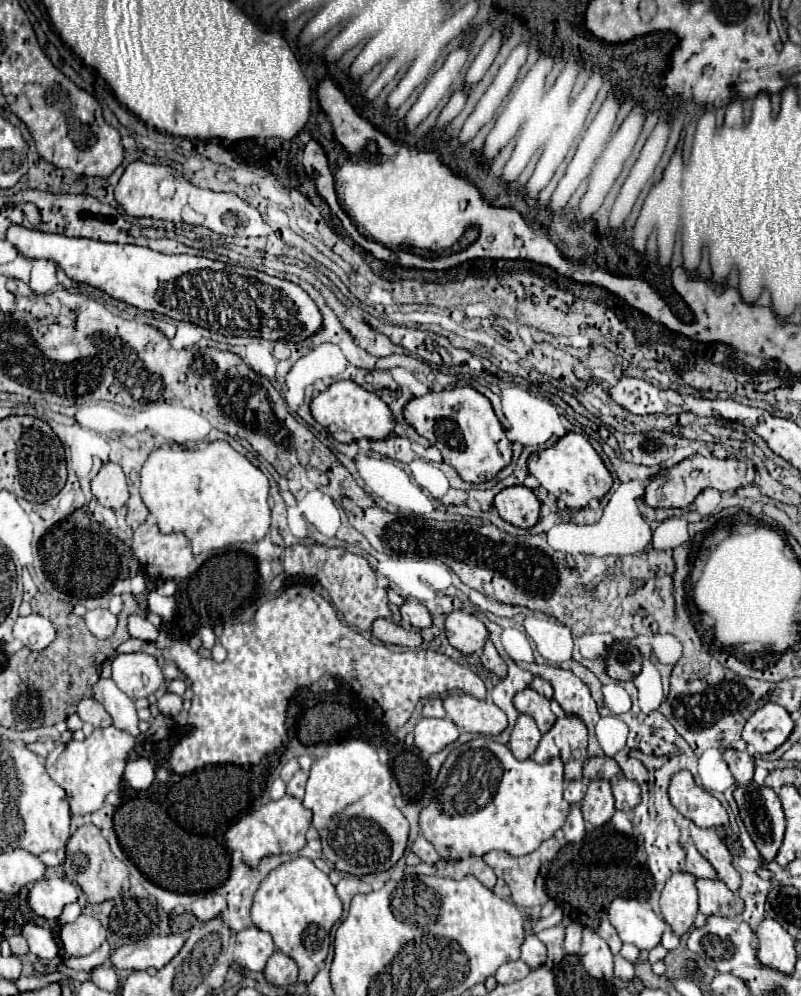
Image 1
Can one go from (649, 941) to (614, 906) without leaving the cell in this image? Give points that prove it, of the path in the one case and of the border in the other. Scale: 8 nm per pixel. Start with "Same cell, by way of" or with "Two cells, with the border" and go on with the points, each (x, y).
Same cell, by way of (632, 921)

